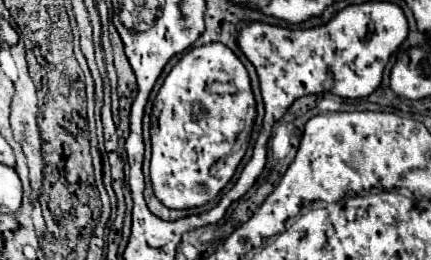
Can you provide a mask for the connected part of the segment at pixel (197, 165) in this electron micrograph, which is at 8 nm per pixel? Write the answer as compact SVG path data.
M221 42L187 52L165 78L151 124L151 184L167 208L187 210L211 202L233 178L251 140L257 108L243 62Z

